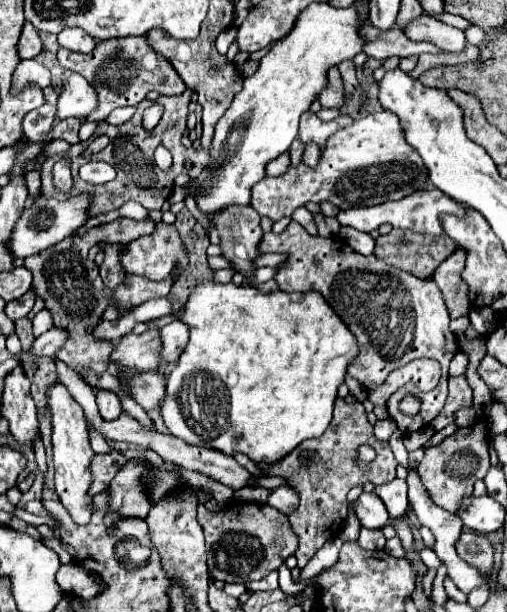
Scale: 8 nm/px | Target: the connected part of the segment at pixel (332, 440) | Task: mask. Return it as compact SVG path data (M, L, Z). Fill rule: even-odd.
M345 400L335 402L333 422L325 430L321 438L311 438L301 442L285 460L277 460L277 464L255 464L263 474L267 476L281 476L287 480L289 488L293 488L299 496L297 510L291 512L289 520L299 536L299 548L295 552L299 560L299 568L303 568L311 556L331 538L335 538L347 518L347 494L355 486L363 486L365 482L383 484L395 478L397 460L389 448L387 442L379 442L373 436L373 426L367 420L367 414L363 406L347 406ZM359 444L371 444L377 450L377 458L365 466L359 468L355 464L355 452Z

